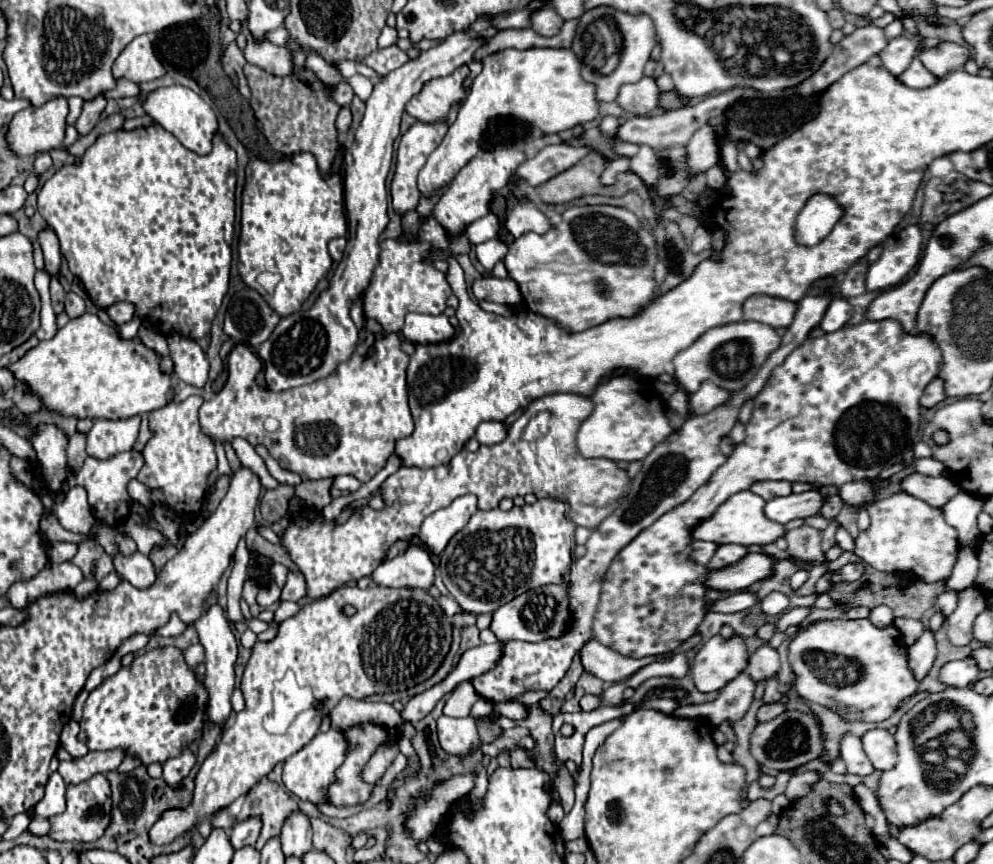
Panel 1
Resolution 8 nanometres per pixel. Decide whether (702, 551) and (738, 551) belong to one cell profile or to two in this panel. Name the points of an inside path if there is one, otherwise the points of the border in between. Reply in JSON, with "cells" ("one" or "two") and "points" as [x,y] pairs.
{"cells":"two","points":[[708,565],[710,563],[710,560],[714,557],[716,550],[718,550],[719,545]]}

